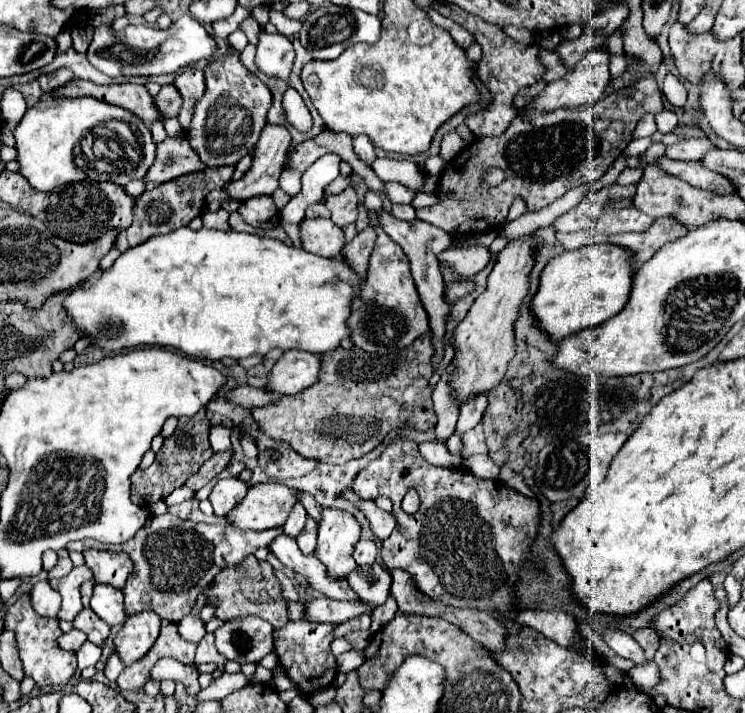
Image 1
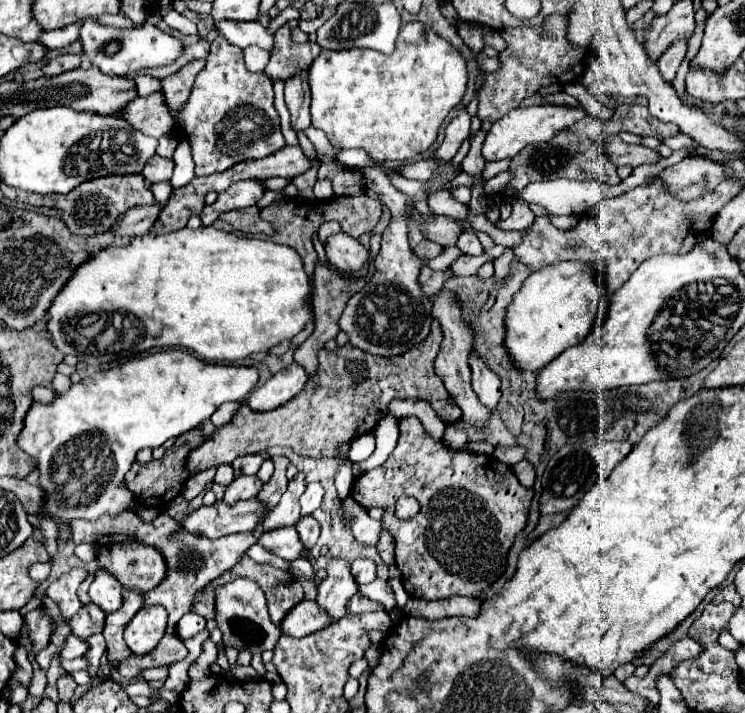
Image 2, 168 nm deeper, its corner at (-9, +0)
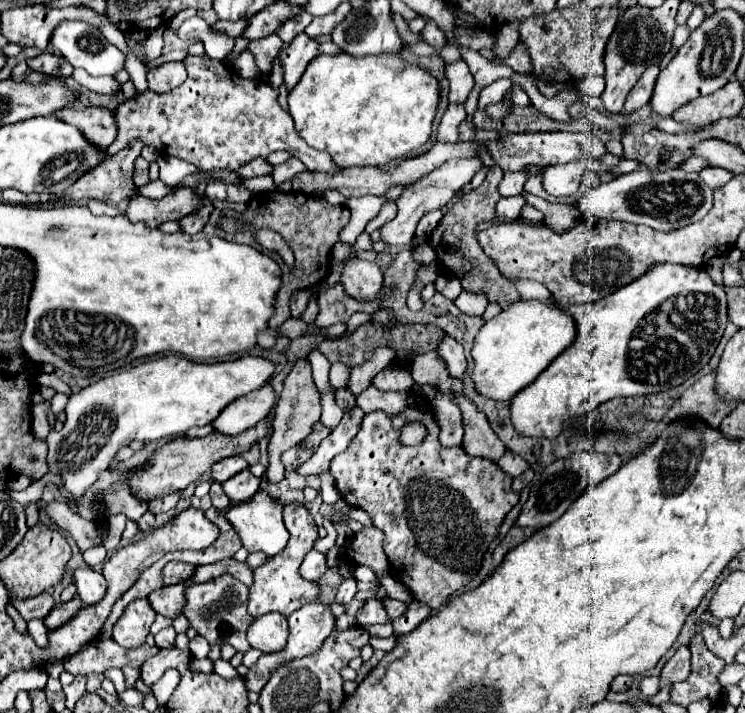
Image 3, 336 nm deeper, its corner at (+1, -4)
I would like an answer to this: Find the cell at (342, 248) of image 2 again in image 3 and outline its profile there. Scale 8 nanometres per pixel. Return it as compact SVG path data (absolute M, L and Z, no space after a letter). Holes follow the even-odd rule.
M354 258L344 266L340 282L352 298L360 302L370 302L380 294L384 276L378 264Z

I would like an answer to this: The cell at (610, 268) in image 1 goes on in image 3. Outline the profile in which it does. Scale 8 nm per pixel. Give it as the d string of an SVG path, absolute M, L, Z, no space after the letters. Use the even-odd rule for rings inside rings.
M520 300L520 304L512 304L512 308L506 308L496 318L488 320L474 340L472 382L476 392L496 402L512 400L522 388L532 384L538 374L574 342L574 338L574 320L560 308L550 308L540 300Z

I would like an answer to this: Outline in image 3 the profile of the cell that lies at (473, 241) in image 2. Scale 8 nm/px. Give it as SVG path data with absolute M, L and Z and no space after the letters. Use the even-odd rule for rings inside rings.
M658 264L644 278L620 288L612 296L580 306L562 307L540 282L512 280L516 290L526 300L542 300L546 304L561 307L576 322L576 340L564 350L552 364L524 390L520 390L510 402L510 420L518 434L530 438L554 440L562 434L564 422L572 416L582 416L596 410L602 402L628 396L650 396L674 386L680 386L690 376L700 372L712 358L724 328L728 324L724 286L716 286L706 270L684 268L678 264Z

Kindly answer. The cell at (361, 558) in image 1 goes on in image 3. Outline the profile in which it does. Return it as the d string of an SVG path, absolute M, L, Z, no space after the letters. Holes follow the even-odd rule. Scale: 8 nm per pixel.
M344 580L342 586L338 588L338 594L336 594L336 602L338 604L350 604L352 598L356 594L356 580Z

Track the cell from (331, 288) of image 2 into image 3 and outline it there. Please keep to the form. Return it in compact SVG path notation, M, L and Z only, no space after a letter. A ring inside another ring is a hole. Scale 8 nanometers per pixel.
M296 360L290 376L286 378L284 382L284 390L282 390L282 396L276 404L276 416L274 416L274 422L272 422L272 438L270 438L270 444L268 444L268 454L270 454L270 464L264 472L264 478L270 482L270 484L278 484L284 480L284 466L282 466L282 452L296 446L302 438L306 438L312 430L312 426L320 420L320 396L318 396L318 390L316 390L316 384L312 380L312 370L310 370L310 364L306 360Z

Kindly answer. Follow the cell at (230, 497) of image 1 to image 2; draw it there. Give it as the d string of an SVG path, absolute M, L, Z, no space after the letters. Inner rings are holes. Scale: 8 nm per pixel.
M236 478L224 492L224 502L226 504L234 504L238 500L246 500L246 498L254 498L262 488L262 482L258 478Z

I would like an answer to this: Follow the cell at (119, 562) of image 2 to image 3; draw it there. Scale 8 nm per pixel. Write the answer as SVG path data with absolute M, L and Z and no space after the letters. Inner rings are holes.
M168 562L164 566L164 584L178 584L178 582L186 582L194 576L196 566L192 564L184 564L184 562Z

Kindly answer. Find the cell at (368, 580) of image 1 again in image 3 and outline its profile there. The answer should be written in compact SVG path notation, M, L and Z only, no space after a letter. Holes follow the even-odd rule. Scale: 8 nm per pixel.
M384 600L384 606L386 606L388 616L392 616L392 618L398 618L408 610L408 606L404 602L400 602L400 600Z

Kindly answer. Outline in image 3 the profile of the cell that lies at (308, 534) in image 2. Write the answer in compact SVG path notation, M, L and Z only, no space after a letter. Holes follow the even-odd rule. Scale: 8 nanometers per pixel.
M296 502L284 506L282 516L284 516L284 524L290 532L290 540L288 540L286 548L278 556L272 558L272 562L276 562L274 568L256 568L254 570L254 584L250 586L250 596L248 596L248 614L254 618L268 614L268 612L280 612L282 616L290 616L292 612L300 610L304 604L318 602L320 584L308 584L298 572L304 556L312 550L312 546L318 538L316 522L314 522L312 514L308 512L308 508L302 504L296 504Z

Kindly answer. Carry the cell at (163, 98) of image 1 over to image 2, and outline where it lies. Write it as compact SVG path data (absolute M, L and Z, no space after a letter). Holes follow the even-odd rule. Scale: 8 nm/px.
M162 92L132 100L130 108L122 112L122 118L130 120L130 124L134 124L134 128L138 128L142 134L154 138L170 134L174 128L174 116L170 114L166 96Z

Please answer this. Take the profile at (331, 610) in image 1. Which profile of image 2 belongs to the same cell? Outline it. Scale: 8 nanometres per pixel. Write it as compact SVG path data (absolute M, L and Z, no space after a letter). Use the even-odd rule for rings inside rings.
M302 600L286 616L286 620L282 622L280 630L284 634L302 638L302 636L312 634L312 632L318 632L318 630L322 630L322 628L326 628L330 624L332 624L330 614L316 600L314 602L312 600Z

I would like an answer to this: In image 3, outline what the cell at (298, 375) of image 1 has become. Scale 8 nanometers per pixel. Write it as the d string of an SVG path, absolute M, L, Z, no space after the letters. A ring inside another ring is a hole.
M272 386L260 388L260 392L250 392L248 396L242 396L240 400L228 404L228 408L220 412L212 426L222 436L236 436L264 420L272 406L274 406Z

